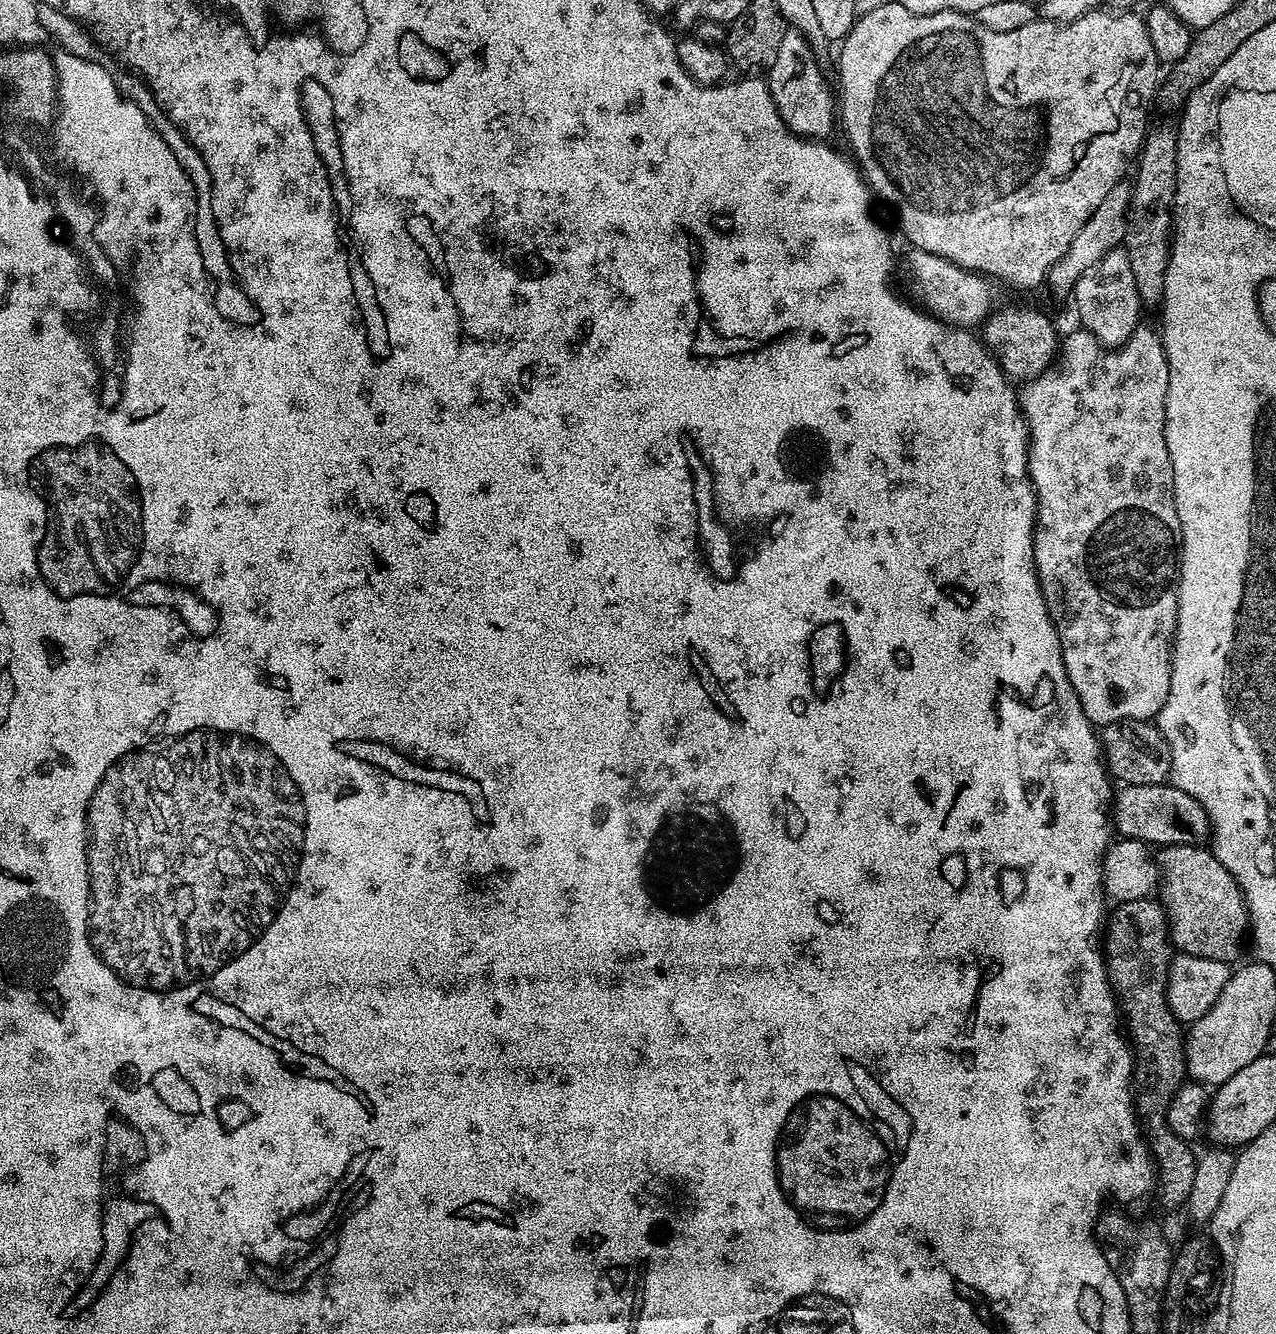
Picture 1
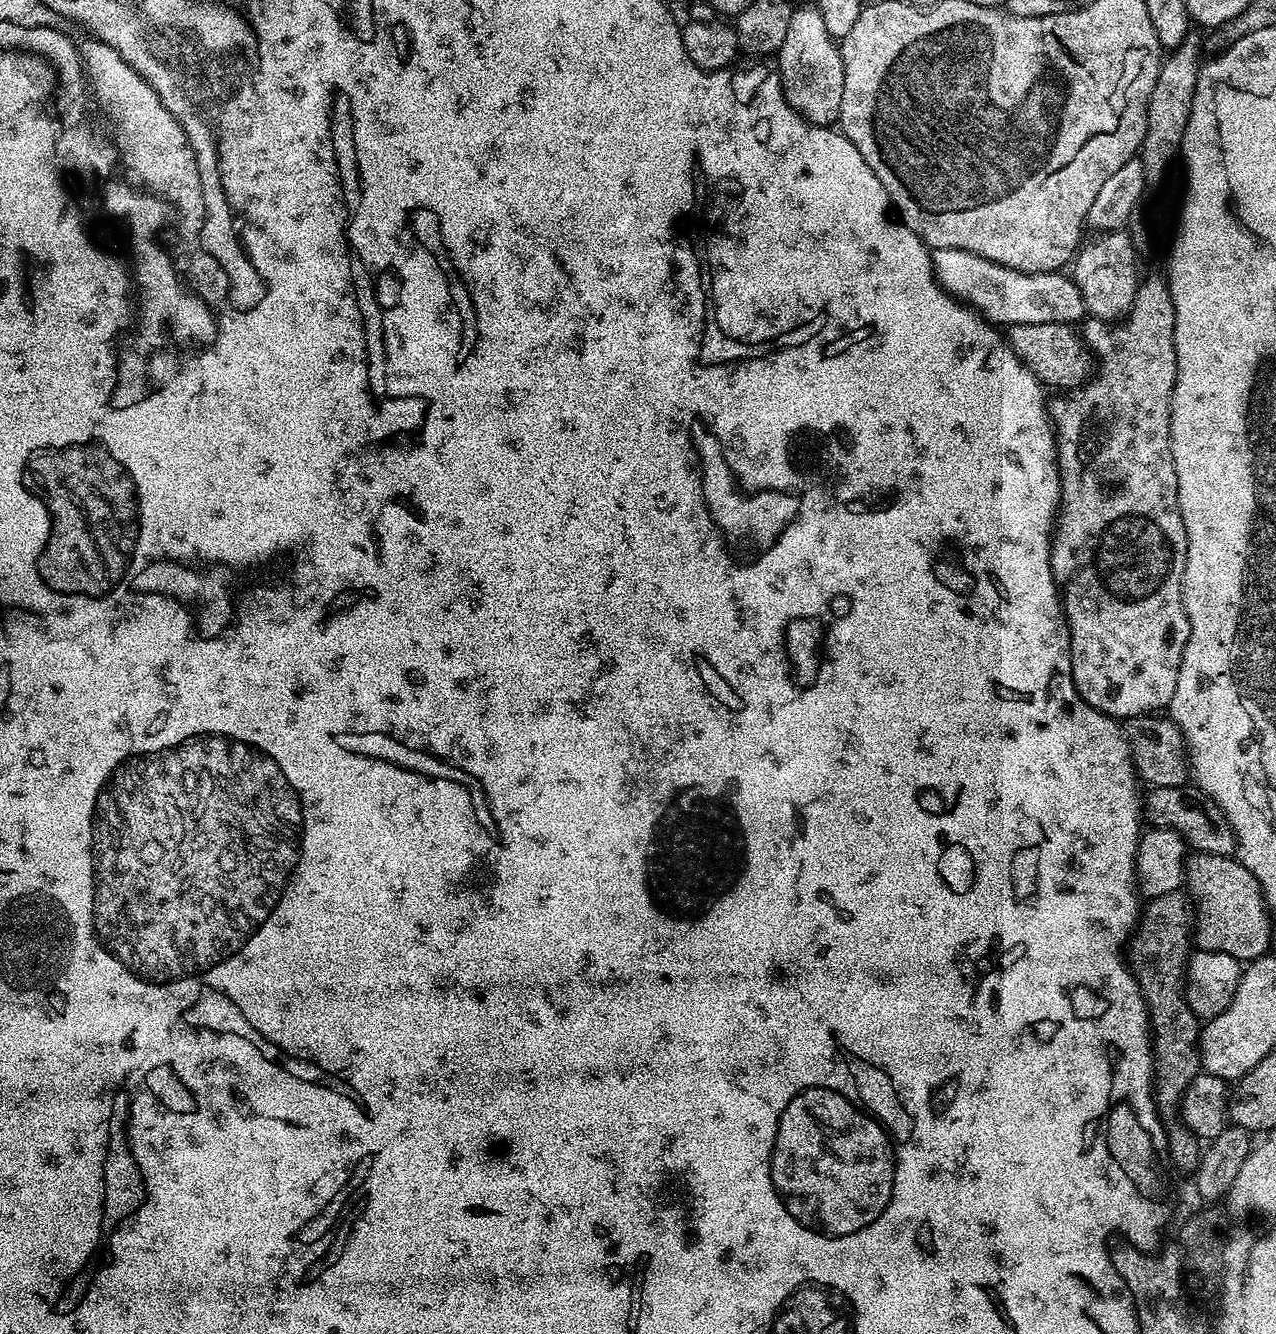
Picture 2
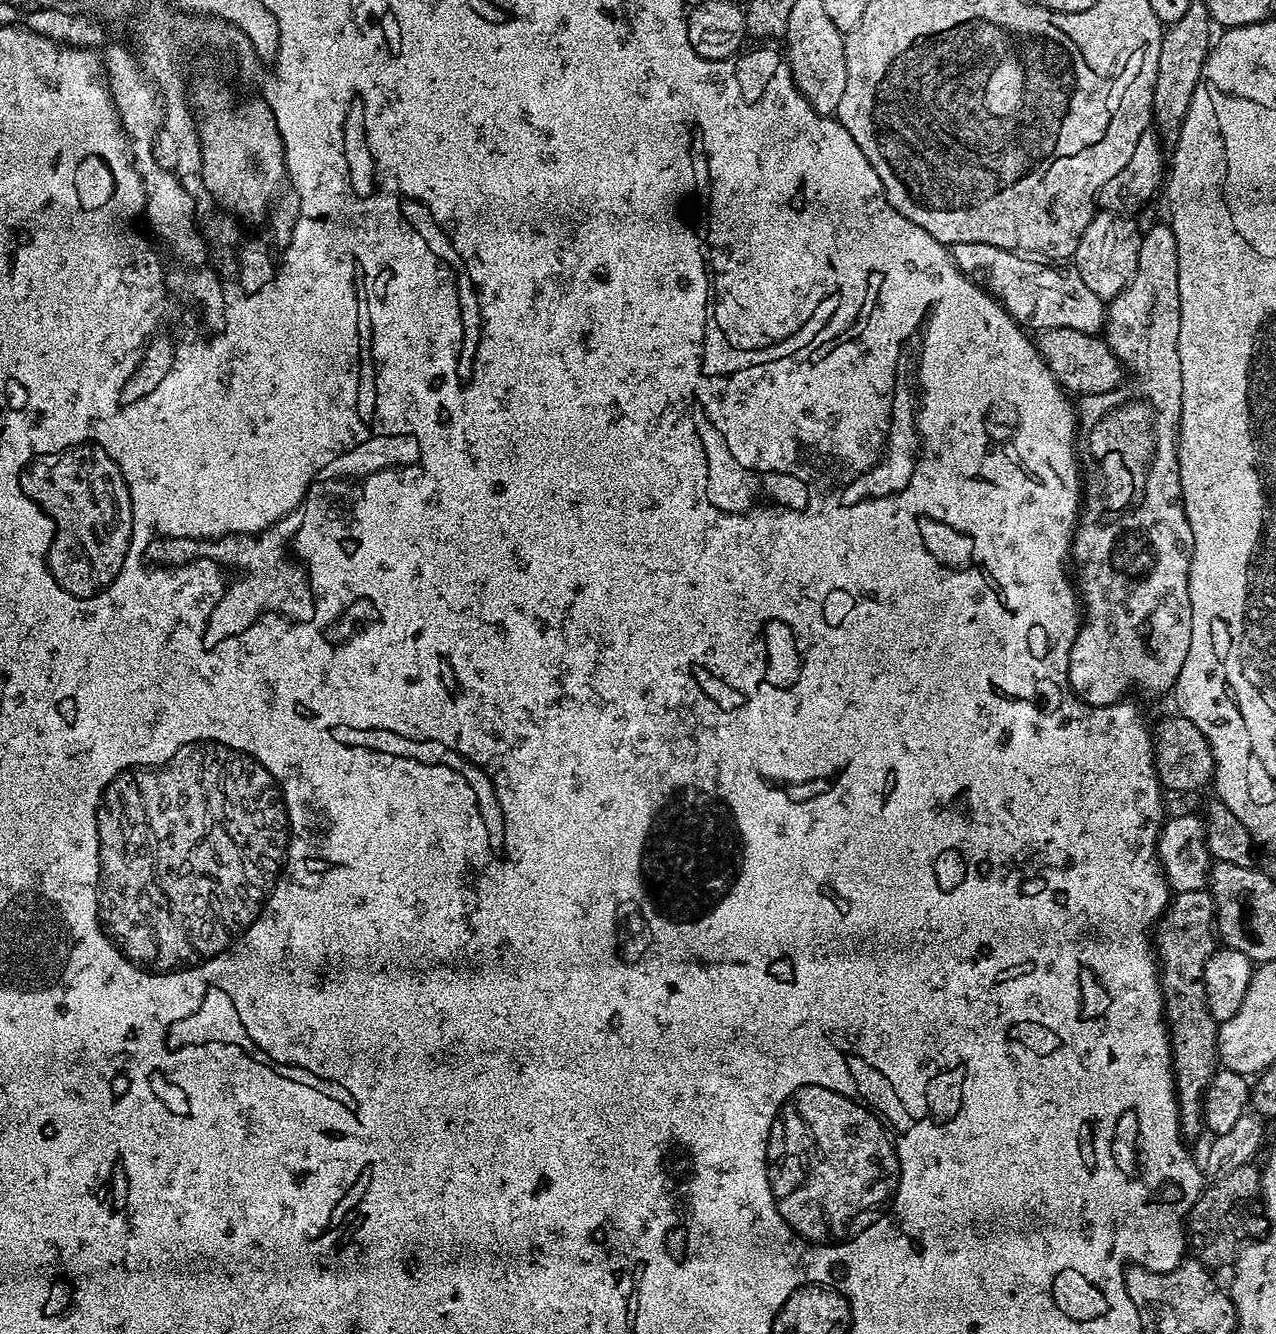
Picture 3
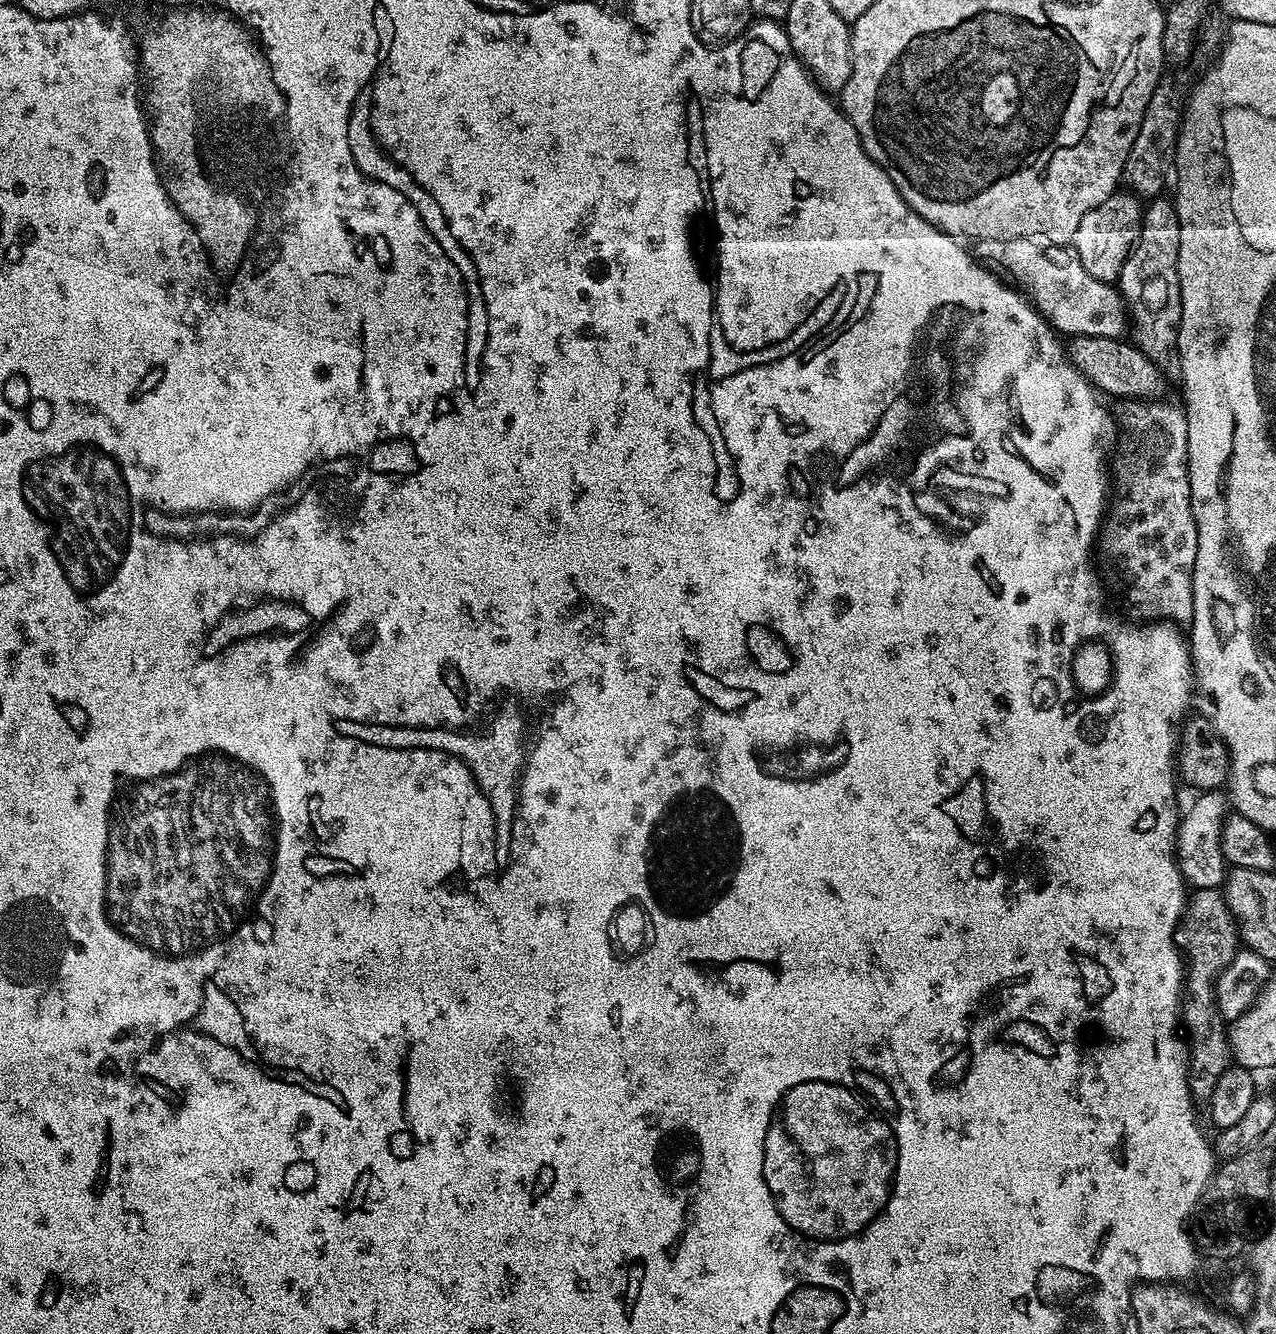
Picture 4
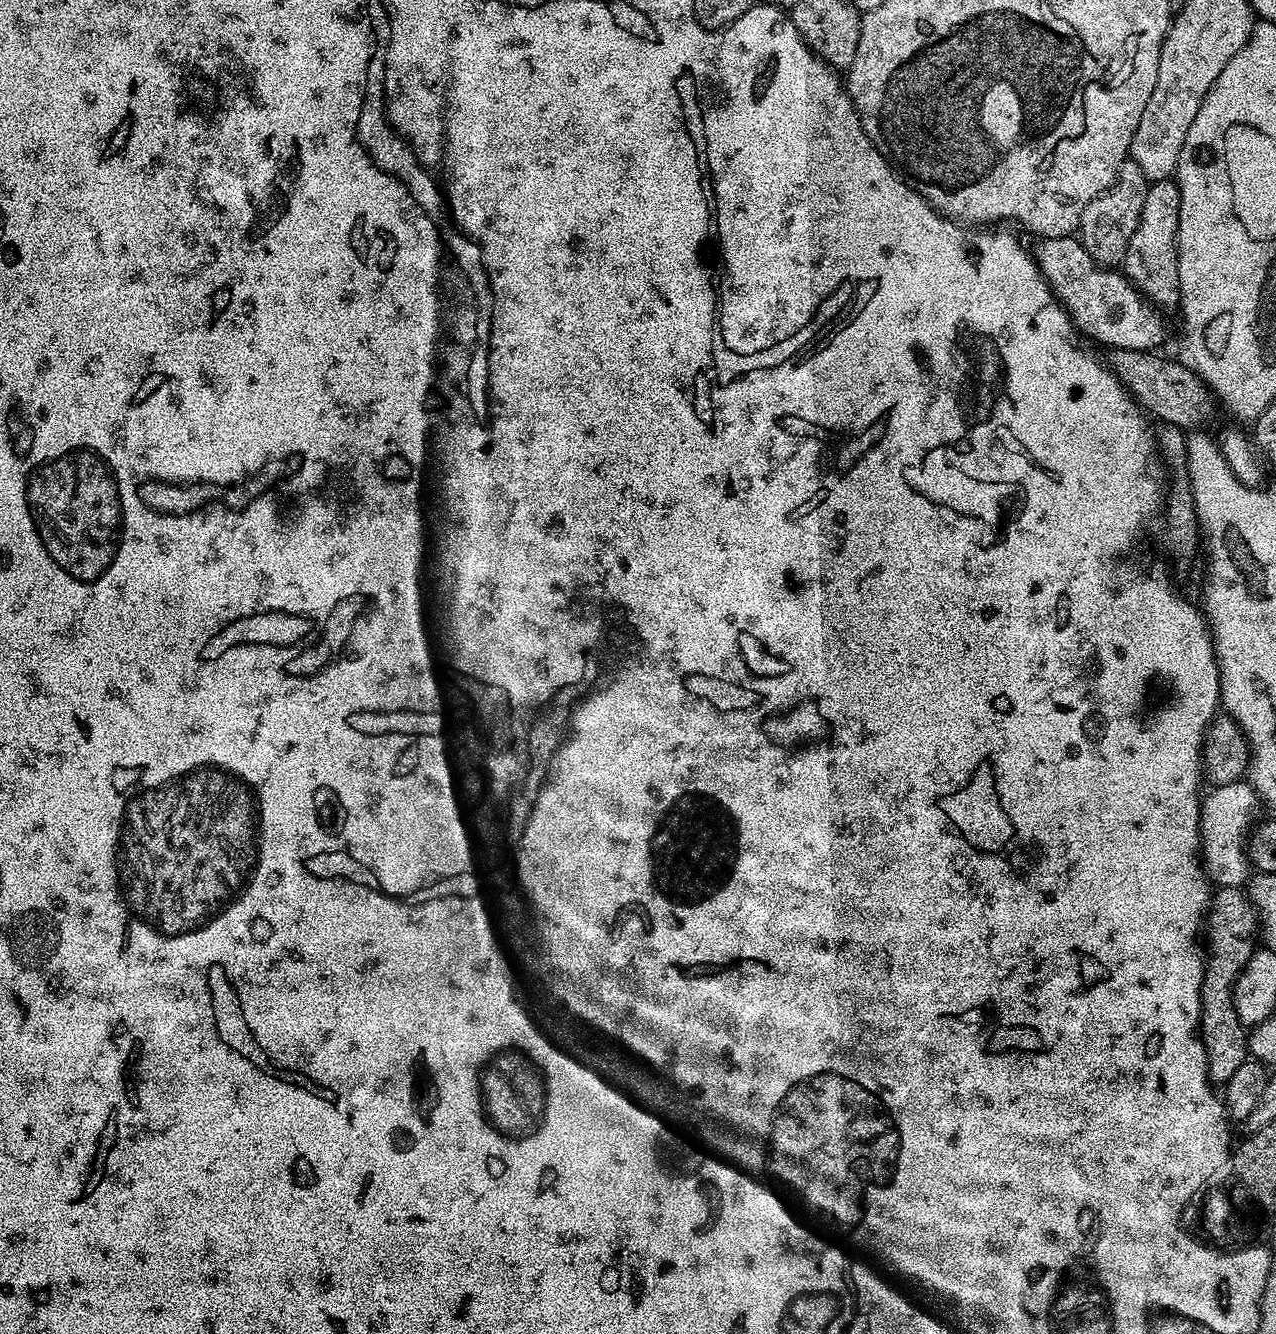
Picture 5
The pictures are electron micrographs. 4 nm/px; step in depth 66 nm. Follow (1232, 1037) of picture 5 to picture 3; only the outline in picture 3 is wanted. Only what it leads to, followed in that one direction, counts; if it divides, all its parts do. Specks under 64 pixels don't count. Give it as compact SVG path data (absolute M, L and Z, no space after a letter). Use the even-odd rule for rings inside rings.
M1199 888L1198 890L1190 890L1189 892L1175 893L1169 899L1168 909L1164 915L1160 917L1158 923L1154 928L1154 951L1158 961L1158 971L1160 974L1160 987L1164 990L1164 998L1166 1001L1166 1020L1170 1025L1170 1039L1172 1041L1172 1062L1174 1065L1174 1075L1176 1078L1176 1091L1178 1093L1178 1103L1180 1105L1180 1134L1184 1137L1185 1141L1193 1142L1200 1135L1205 1135L1206 1129L1204 1126L1204 1091L1208 1089L1208 1084L1212 1080L1212 1075L1218 1071L1218 1057L1216 1054L1216 1029L1218 1022L1210 1014L1210 1010L1206 1006L1206 998L1204 997L1204 967L1206 962L1212 956L1213 952L1218 947L1218 937L1214 927L1216 923L1216 904L1212 901L1211 891Z

